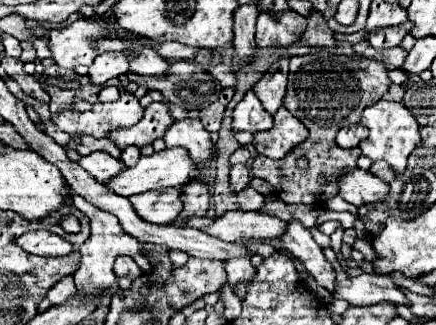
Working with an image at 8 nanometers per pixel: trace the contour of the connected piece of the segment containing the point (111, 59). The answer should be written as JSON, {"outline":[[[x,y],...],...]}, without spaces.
{"outline":[[[103,52],[95,58],[95,62],[89,66],[89,78],[93,84],[103,84],[109,78],[117,78],[127,72],[131,60],[131,52]]]}

